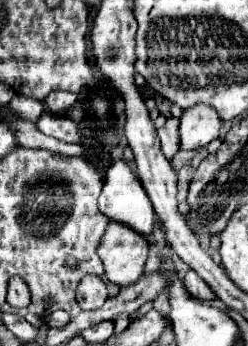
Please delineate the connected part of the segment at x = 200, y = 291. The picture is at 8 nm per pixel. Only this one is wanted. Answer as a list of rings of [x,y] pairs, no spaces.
[[[188,270],[186,276],[184,276],[184,286],[186,290],[190,292],[190,296],[198,298],[198,300],[214,300],[216,294],[212,292],[212,288],[194,272],[194,270]]]

